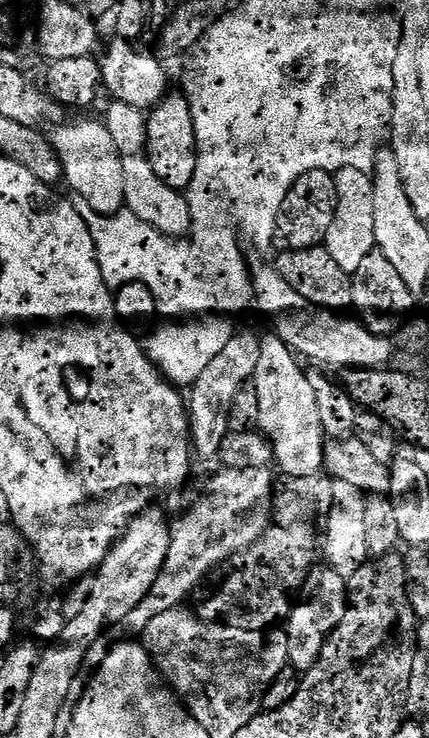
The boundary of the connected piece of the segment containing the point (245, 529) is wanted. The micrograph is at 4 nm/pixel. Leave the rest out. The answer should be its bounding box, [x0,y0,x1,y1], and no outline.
[118,466,274,637]

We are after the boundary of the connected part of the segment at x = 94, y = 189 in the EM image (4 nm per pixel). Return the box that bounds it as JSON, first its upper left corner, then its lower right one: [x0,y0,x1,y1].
[50,120,126,216]

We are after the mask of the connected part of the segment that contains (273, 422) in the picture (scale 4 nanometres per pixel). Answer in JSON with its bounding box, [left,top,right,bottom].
[254,334,326,477]

